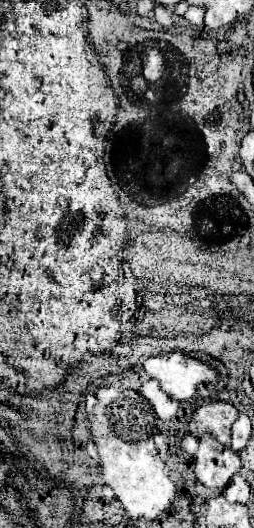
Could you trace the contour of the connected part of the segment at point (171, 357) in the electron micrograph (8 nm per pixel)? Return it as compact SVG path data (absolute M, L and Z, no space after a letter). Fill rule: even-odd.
M179 350L151 356L143 366L145 372L155 378L161 390L173 400L191 400L197 392L197 384L219 382L221 378L217 368Z

